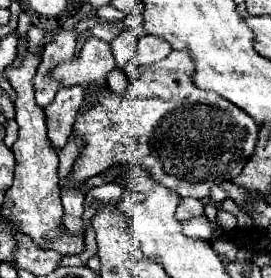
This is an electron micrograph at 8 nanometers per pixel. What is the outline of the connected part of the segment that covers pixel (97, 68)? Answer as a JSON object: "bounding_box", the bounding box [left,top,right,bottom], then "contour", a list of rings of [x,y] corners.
{"bounding_box":[48,37,116,87],"contour":[[[88,37],[80,55],[58,63],[48,77],[62,87],[72,85],[90,85],[98,83],[100,87],[106,85],[106,75],[116,67],[114,57],[110,53],[110,45],[96,37]]]}

